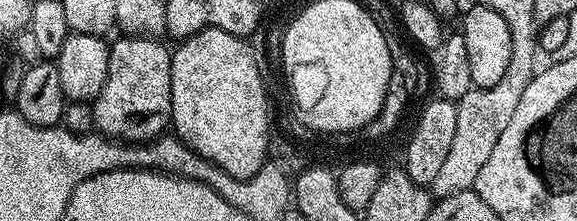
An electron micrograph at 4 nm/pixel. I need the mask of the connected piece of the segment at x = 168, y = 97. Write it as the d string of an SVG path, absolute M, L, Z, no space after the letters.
M121 34L119 38L113 38L108 48L106 85L90 104L95 130L121 143L148 143L165 134L172 122L172 51L164 48L160 39L147 39L145 35Z

